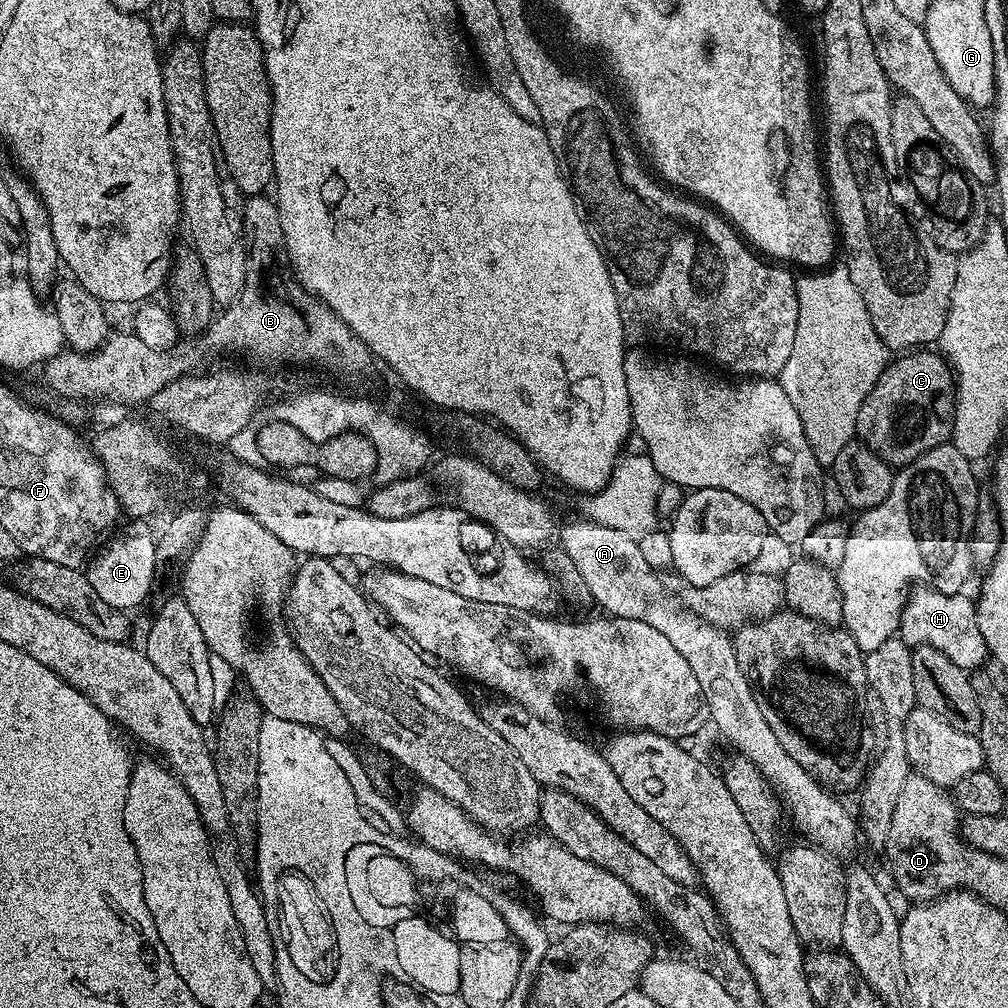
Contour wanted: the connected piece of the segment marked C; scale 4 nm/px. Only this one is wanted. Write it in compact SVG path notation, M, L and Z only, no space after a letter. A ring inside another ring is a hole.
M912 350L897 356L866 394L856 431L859 439L887 464L907 466L930 449L949 443L954 419L954 373L936 350Z

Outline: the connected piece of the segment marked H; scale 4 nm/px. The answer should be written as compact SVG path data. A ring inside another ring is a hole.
M926 584L917 585L905 601L903 614L900 618L899 637L904 643L913 647L930 647L941 649L956 666L962 666L969 672L979 669L984 660L987 661L989 651L985 645L985 639L982 638L982 632L978 628L977 612L975 601L968 598L965 593L947 593L940 589Z

